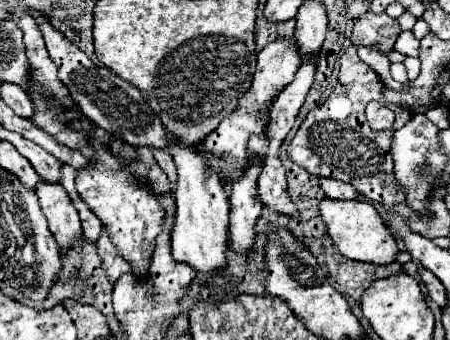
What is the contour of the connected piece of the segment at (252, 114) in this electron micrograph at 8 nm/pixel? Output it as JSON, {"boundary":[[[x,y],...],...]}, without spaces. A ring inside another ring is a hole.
{"boundary":[[[277,38],[275,42],[267,44],[257,54],[257,70],[253,76],[253,84],[247,90],[247,94],[243,96],[243,100],[239,100],[239,108],[235,108],[235,112],[231,112],[231,116],[227,116],[219,124],[219,128],[215,132],[211,132],[211,136],[205,138],[205,142],[201,146],[203,150],[213,152],[213,160],[209,164],[215,170],[219,170],[221,176],[225,176],[225,184],[231,184],[231,180],[235,180],[235,176],[239,176],[239,168],[243,168],[243,160],[247,158],[247,150],[245,150],[247,136],[259,134],[263,130],[271,102],[275,100],[277,92],[281,92],[281,88],[285,88],[287,82],[291,82],[295,78],[295,72],[301,62],[303,60],[299,54],[299,46],[295,46],[293,38]],[[259,112],[265,112],[265,116],[259,118]]]}

